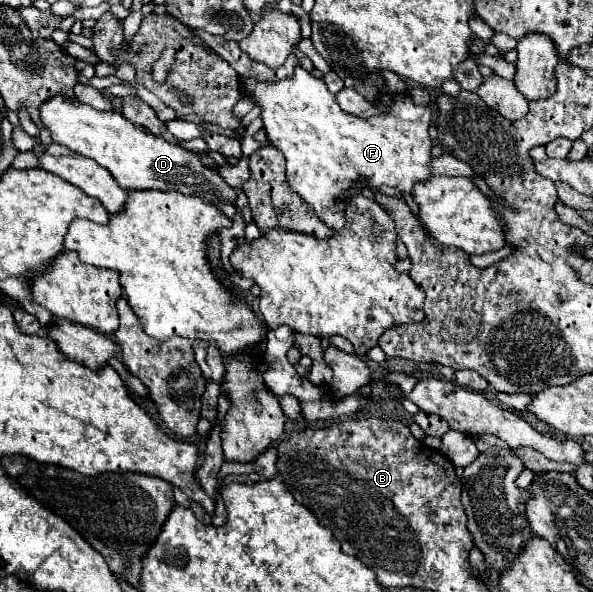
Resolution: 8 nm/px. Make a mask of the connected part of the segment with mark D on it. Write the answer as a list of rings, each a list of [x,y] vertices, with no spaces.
[[[56,95],[40,107],[40,117],[50,131],[54,143],[72,149],[84,157],[94,159],[106,167],[118,185],[126,191],[178,191],[182,195],[194,195],[206,199],[206,203],[234,203],[236,191],[210,167],[200,161],[200,155],[180,145],[154,137],[144,127],[134,125],[118,111],[98,111],[76,99]]]

